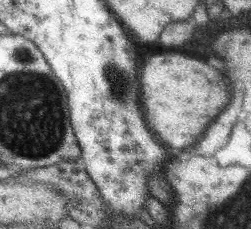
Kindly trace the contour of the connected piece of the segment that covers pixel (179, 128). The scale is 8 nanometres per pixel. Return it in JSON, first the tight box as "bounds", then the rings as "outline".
{"bounds":[140,53,230,155],"outline":[[[156,53],[140,66],[140,101],[146,123],[170,149],[170,155],[178,155],[184,147],[190,147],[194,139],[204,133],[206,125],[226,107],[230,99],[228,79],[206,61],[182,53]]]}

